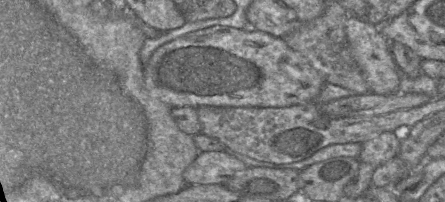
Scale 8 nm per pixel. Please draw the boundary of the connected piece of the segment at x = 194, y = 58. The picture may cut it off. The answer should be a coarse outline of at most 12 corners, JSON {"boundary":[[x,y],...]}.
{"boundary":[[211,26],[143,66],[170,107],[289,107],[325,83],[282,37]]}

